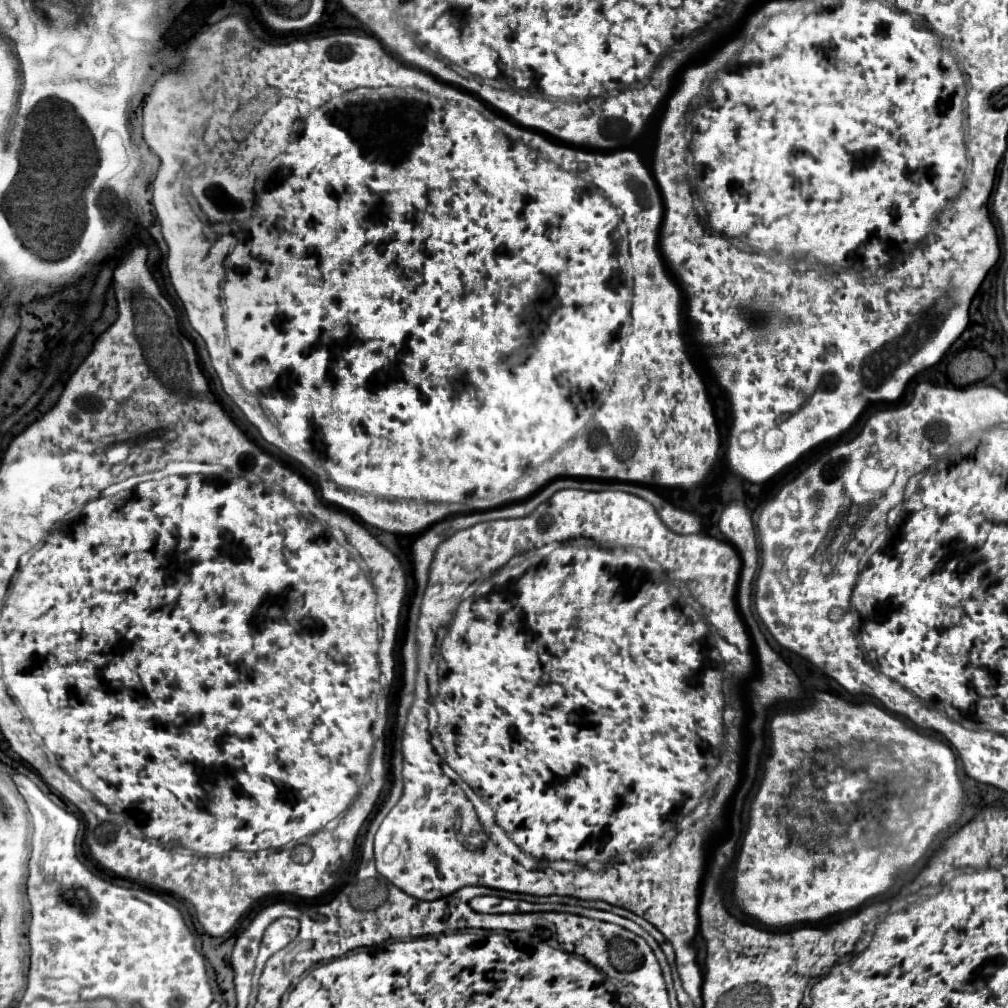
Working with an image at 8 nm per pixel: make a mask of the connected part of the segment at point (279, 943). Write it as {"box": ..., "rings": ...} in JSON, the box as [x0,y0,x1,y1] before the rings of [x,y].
{"box":[254,918,300,994],"rings":[[[280,918],[280,920],[276,920],[274,924],[270,924],[270,928],[266,930],[266,934],[264,934],[264,938],[262,938],[260,954],[258,954],[258,960],[256,960],[256,970],[254,970],[254,994],[256,994],[256,980],[260,978],[266,960],[268,960],[274,952],[278,952],[278,950],[282,950],[284,946],[288,946],[288,944],[298,936],[298,930],[300,930],[300,924],[298,924],[298,920],[294,920],[294,918]]]}

